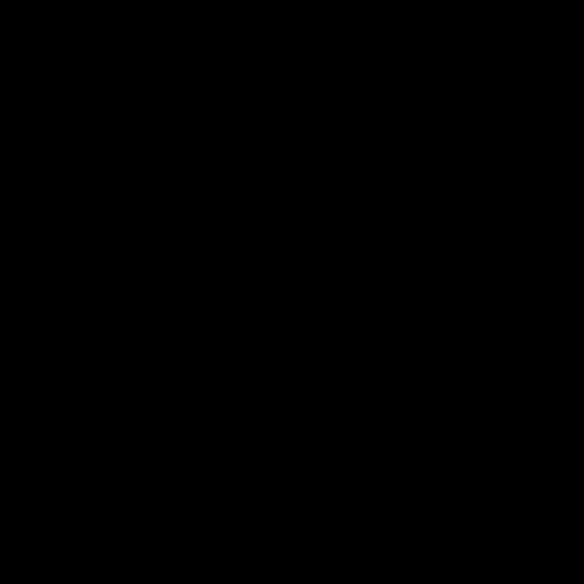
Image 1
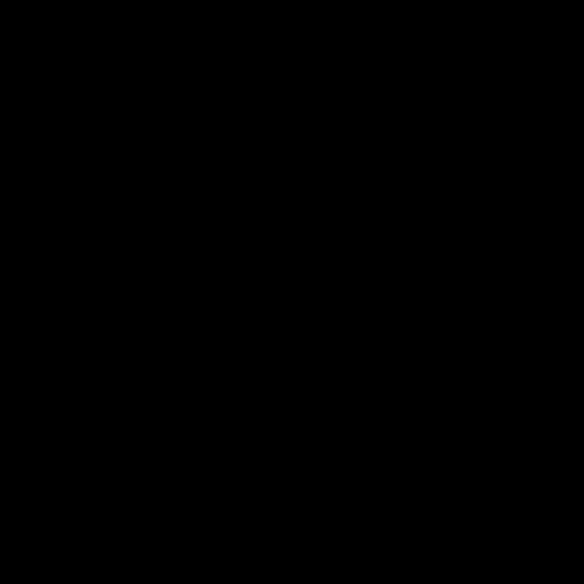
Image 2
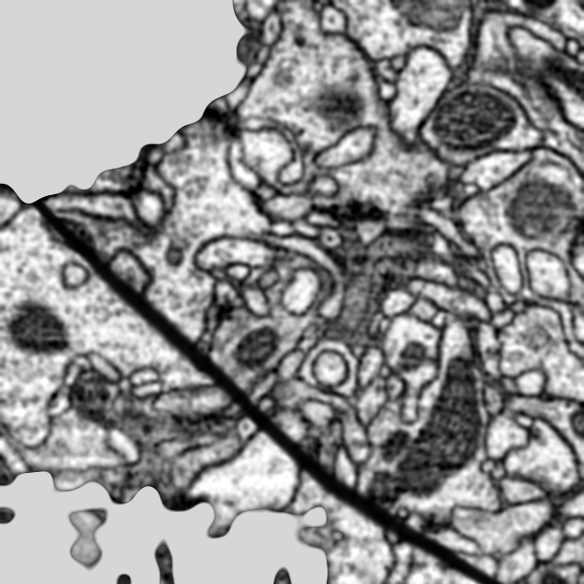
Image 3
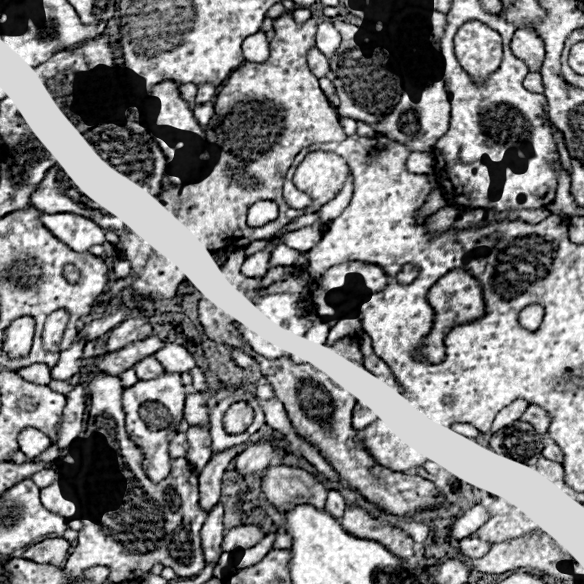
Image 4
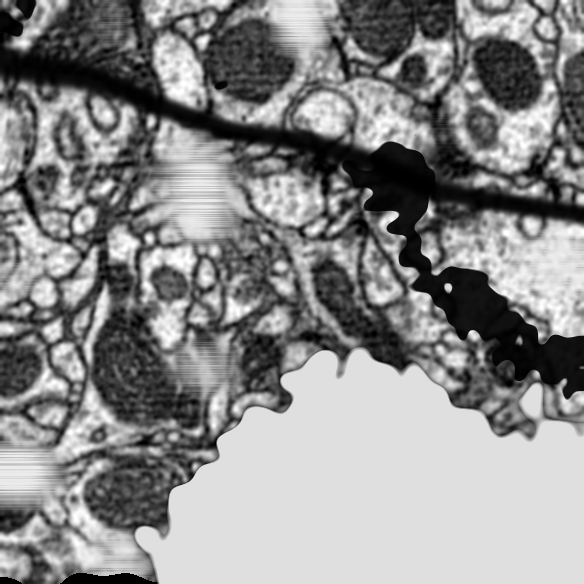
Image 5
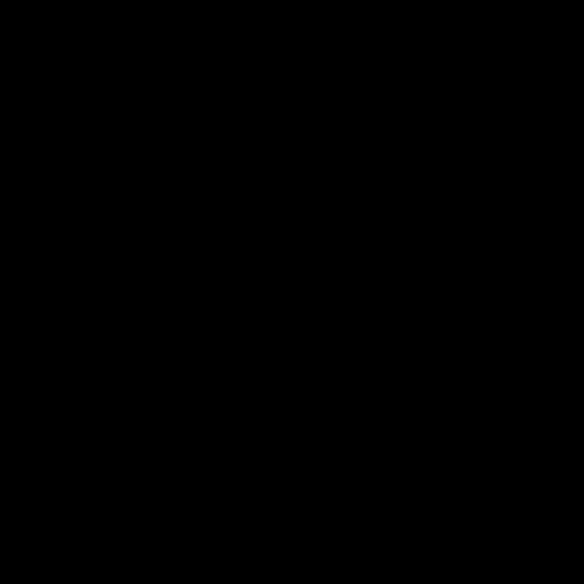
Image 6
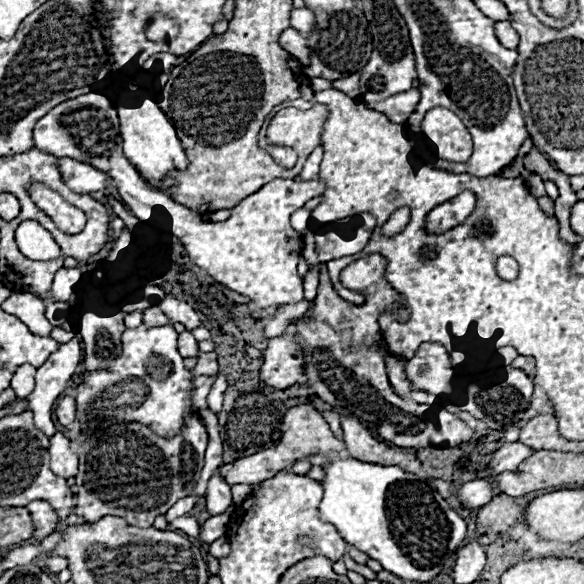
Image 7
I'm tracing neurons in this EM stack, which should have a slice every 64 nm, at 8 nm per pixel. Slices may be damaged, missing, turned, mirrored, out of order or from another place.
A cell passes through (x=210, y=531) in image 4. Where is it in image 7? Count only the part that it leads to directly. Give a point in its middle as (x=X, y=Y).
(x=218, y=495)

